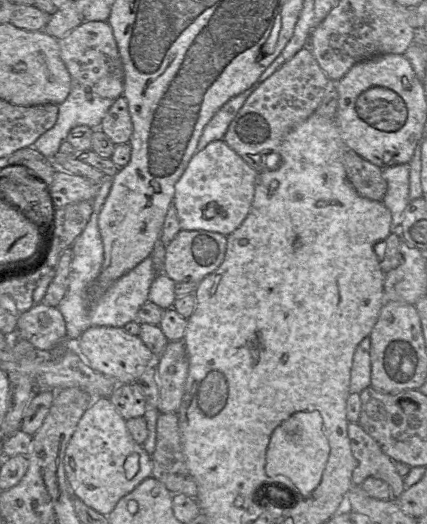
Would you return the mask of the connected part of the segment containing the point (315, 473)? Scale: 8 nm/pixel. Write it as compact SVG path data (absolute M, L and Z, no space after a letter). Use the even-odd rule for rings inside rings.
M317 410L296 412L272 432L266 454L266 474L269 477L277 475L288 477L292 485L281 479L277 479L276 483L308 497L321 482L329 454L330 445L324 434L320 412Z

